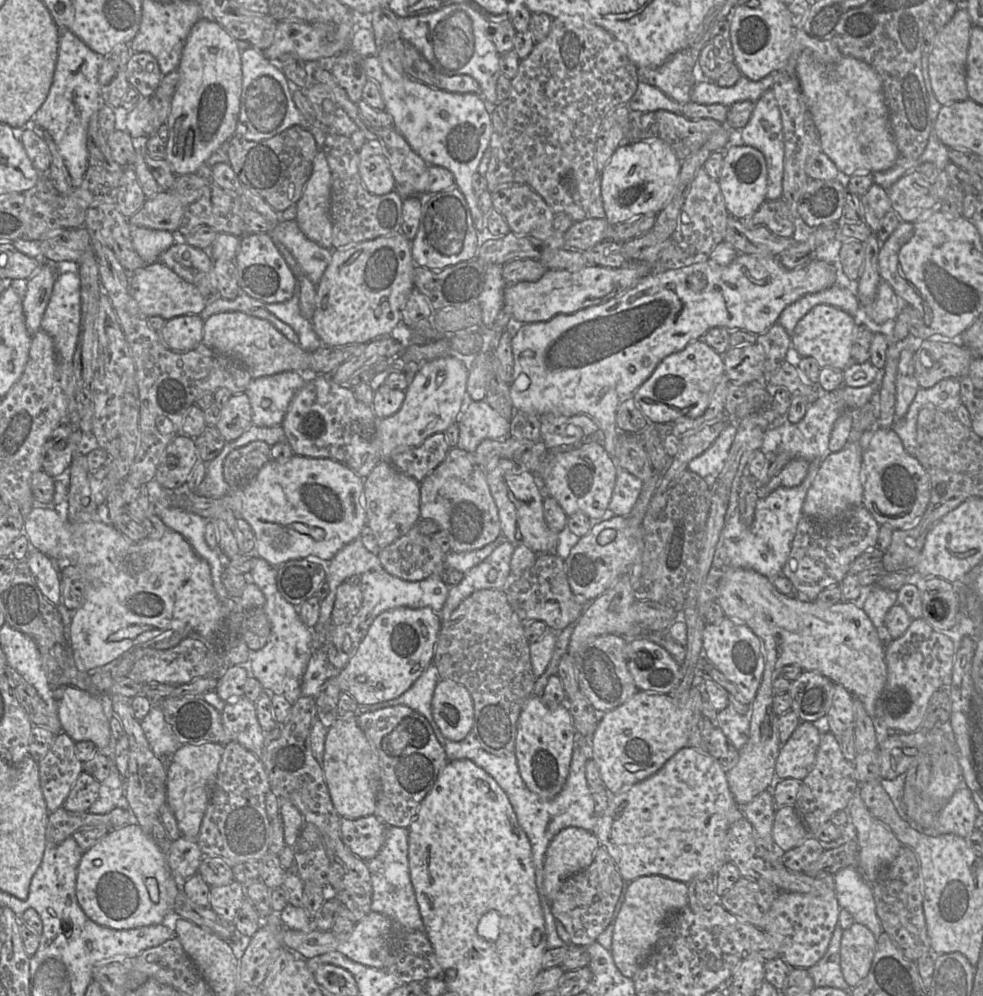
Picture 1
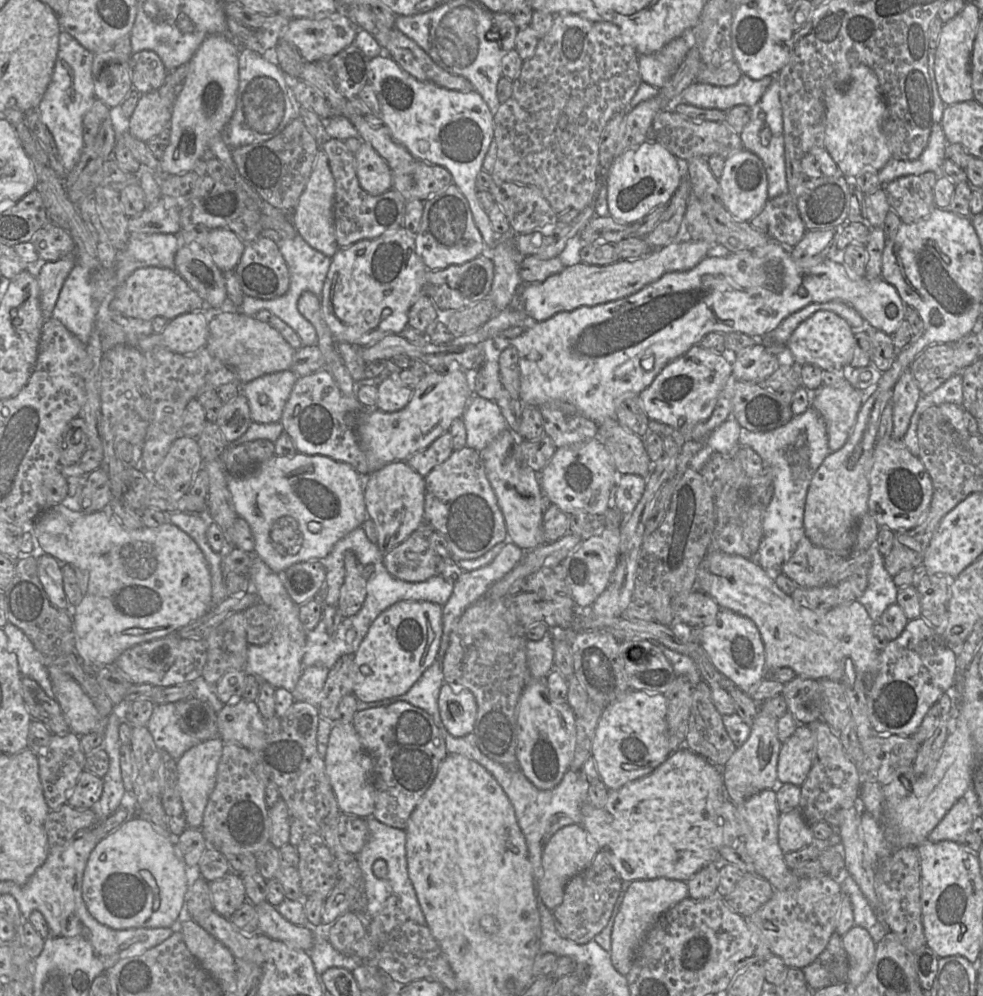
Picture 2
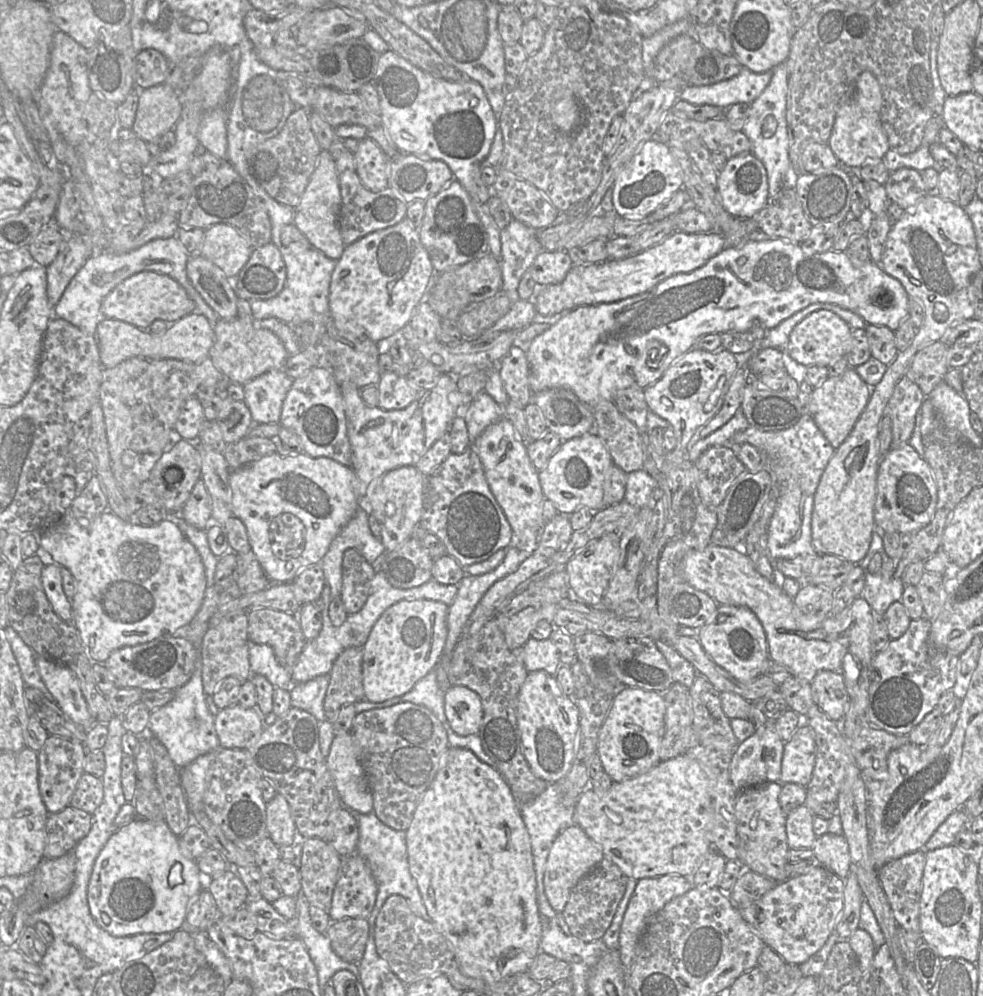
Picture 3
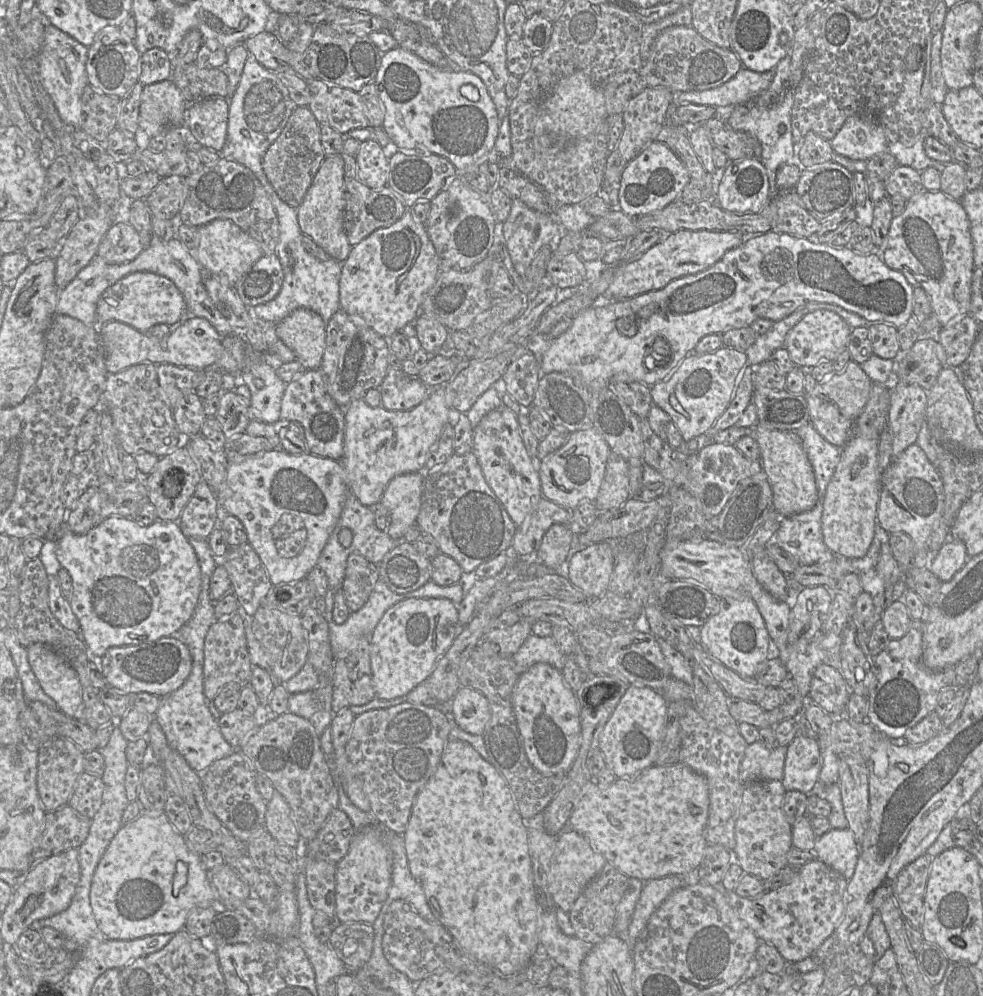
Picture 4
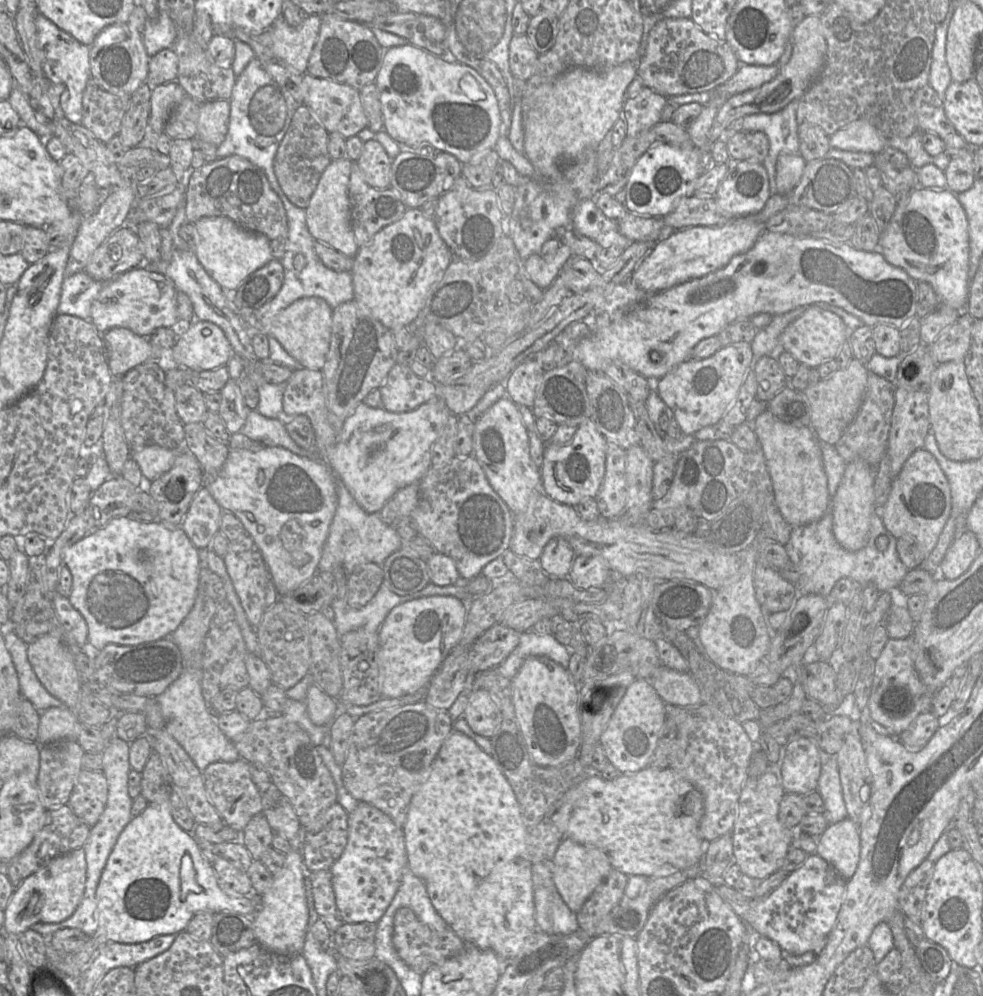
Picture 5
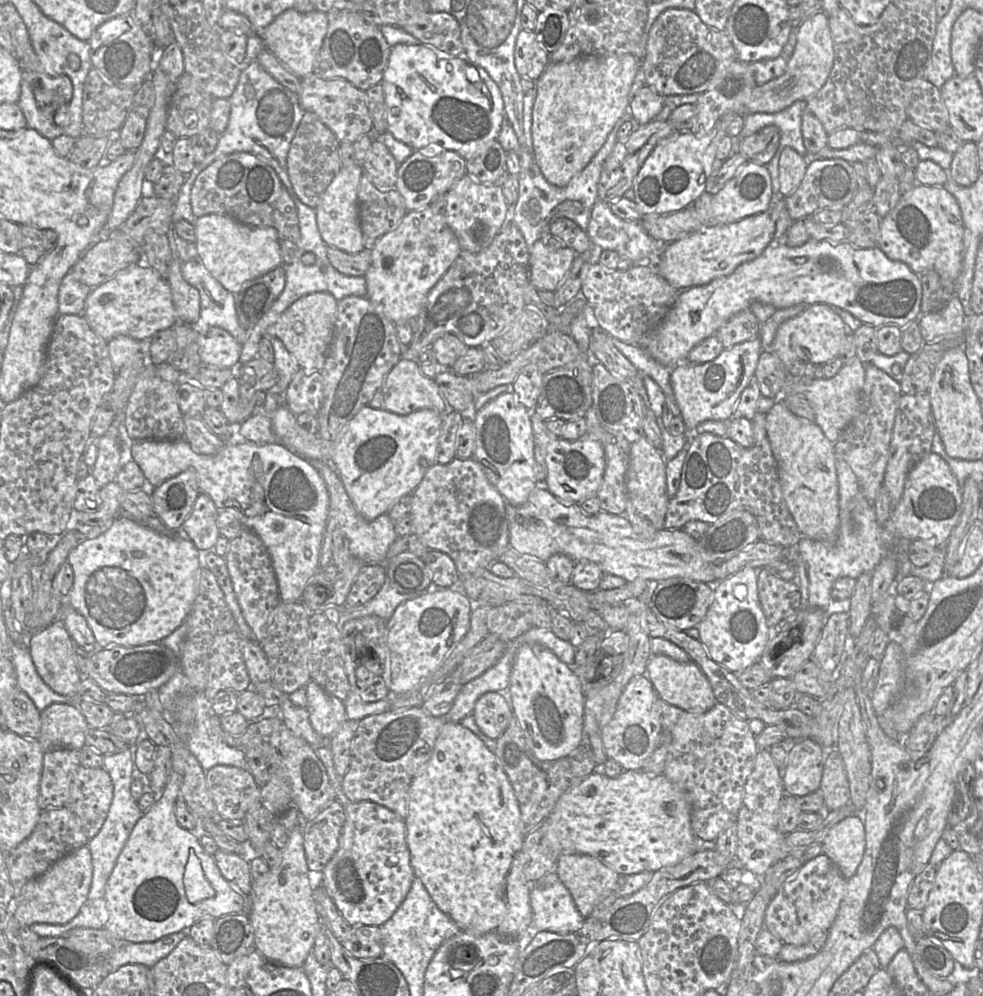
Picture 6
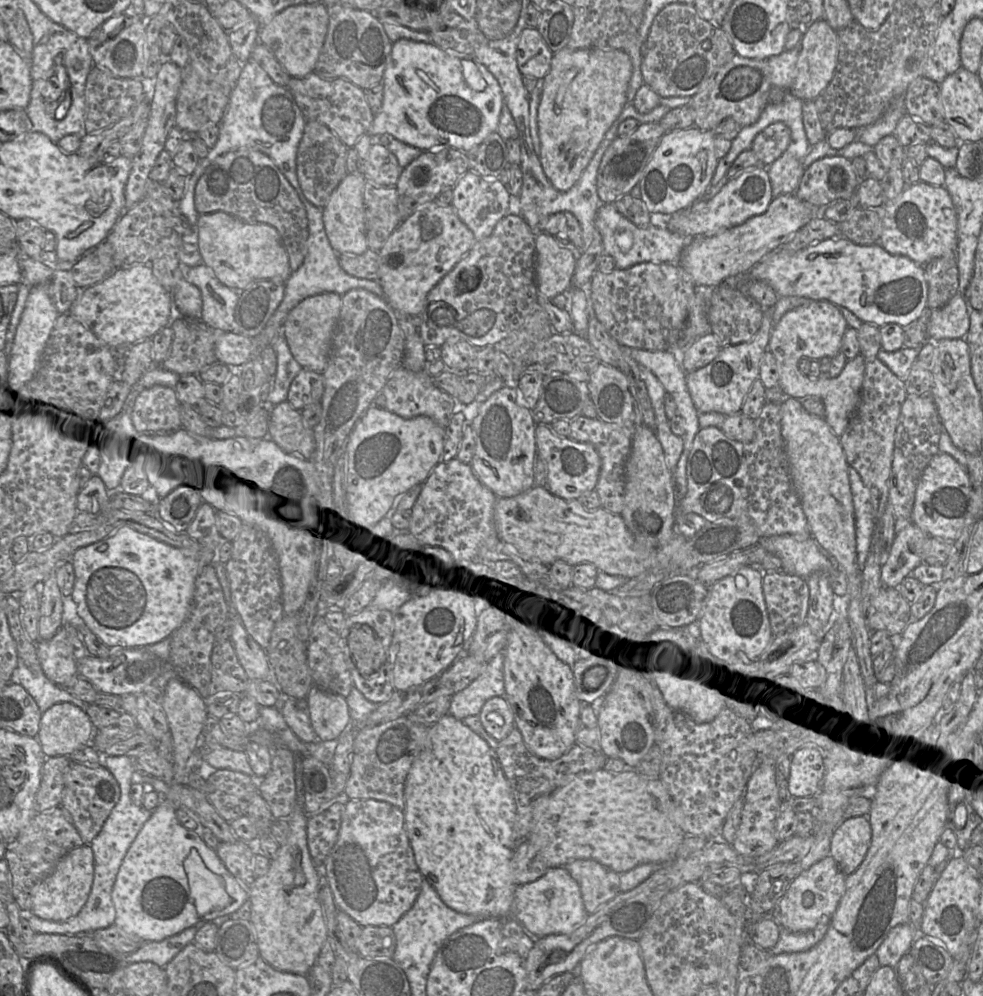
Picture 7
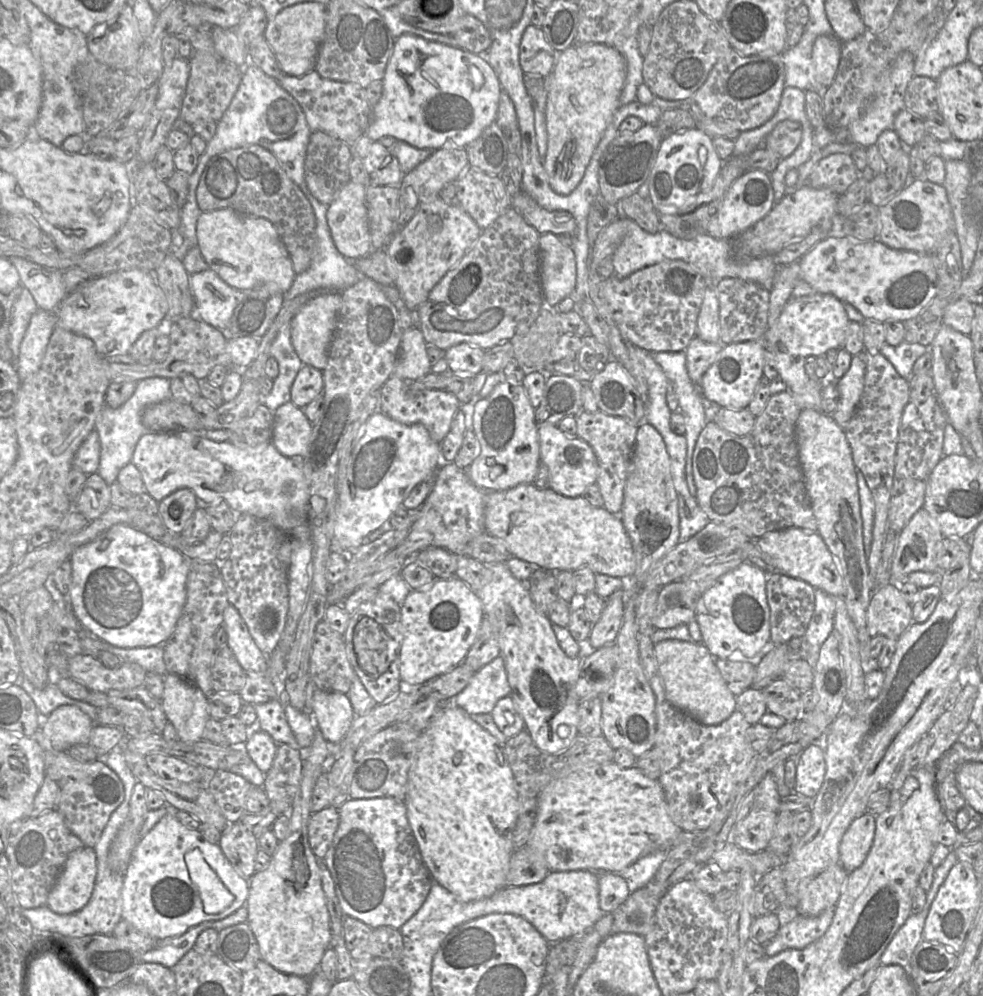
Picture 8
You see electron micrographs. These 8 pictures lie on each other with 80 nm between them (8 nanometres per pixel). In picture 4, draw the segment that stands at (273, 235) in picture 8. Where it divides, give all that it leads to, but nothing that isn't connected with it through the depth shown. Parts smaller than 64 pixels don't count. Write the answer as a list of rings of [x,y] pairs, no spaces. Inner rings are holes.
[[[215,219],[200,226],[200,243],[194,251],[195,258],[202,268],[235,286],[245,272],[264,254],[260,246],[246,232],[228,219]]]

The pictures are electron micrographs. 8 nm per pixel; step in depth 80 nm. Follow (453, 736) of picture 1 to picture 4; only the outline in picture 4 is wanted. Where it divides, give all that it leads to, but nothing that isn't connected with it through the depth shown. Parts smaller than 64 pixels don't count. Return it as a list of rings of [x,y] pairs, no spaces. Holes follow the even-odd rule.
[[[460,687],[451,700],[451,714],[457,725],[465,732],[483,735],[491,718],[487,698],[470,687]]]

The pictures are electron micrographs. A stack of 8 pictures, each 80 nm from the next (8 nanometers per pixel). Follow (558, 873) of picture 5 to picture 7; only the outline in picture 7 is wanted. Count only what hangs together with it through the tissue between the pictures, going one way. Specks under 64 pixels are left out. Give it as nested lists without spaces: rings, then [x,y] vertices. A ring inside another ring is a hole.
[[[576,859],[565,865],[578,883],[588,915],[620,893],[620,874],[592,859]]]

